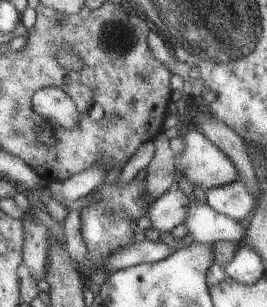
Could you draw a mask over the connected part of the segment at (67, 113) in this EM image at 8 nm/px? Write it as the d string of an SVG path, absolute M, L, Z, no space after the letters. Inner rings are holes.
M45 88L35 94L34 108L53 125L61 124L65 128L75 128L75 124L79 124L81 120L79 108L73 98L59 88Z

